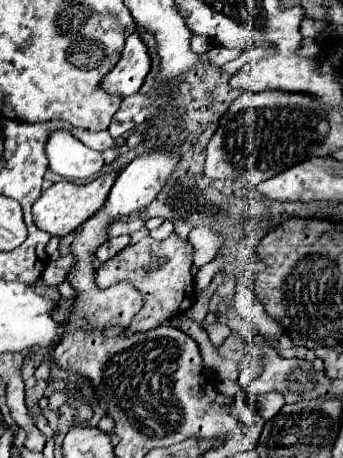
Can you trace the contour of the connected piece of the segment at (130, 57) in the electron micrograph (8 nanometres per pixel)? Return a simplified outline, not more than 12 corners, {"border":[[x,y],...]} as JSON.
{"border":[[138,33],[102,79],[108,95],[128,97],[142,87],[150,55]]}

